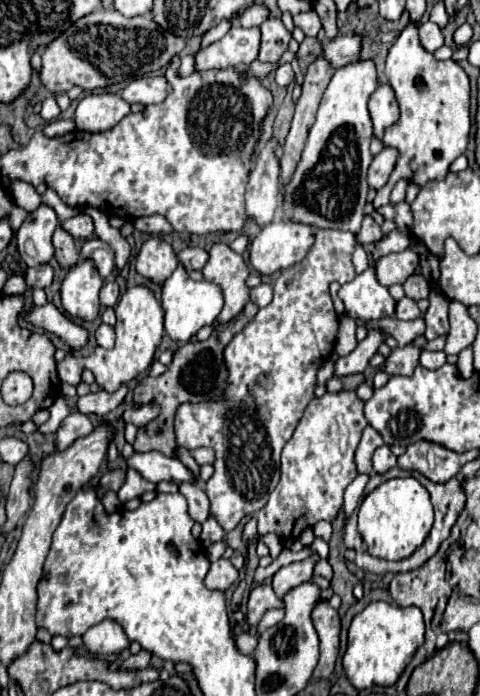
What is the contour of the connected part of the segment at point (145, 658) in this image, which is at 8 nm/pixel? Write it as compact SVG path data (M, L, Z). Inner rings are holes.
M141 650L139 654L129 656L129 658L121 664L121 670L141 670L141 668L147 668L147 666L149 666L149 658L151 658L151 654L145 652L145 650Z

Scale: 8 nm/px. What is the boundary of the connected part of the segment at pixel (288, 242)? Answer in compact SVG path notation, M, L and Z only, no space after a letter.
M279 220L263 226L249 246L249 264L259 274L273 274L301 262L313 246L313 232L305 224Z

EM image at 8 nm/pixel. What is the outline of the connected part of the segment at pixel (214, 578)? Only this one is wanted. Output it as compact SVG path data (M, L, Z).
M221 558L221 560L211 564L211 570L205 578L205 586L211 590L225 592L237 580L237 576L239 576L237 568L227 558Z

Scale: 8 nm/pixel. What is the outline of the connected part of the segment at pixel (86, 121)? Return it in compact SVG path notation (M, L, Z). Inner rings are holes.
M89 94L77 104L73 120L81 132L105 132L129 112L129 104L117 94Z

